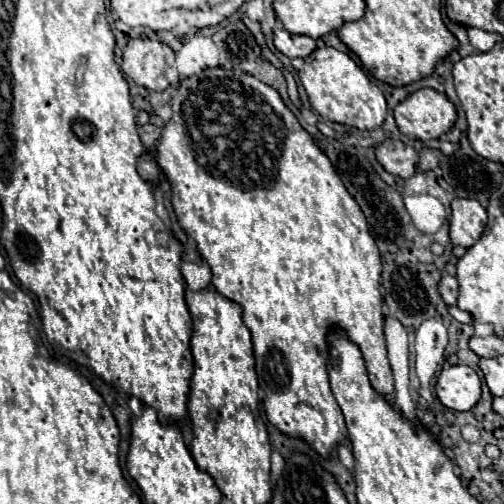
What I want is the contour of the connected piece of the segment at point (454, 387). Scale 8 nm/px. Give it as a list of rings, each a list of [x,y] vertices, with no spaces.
[[[444,366],[438,376],[436,394],[446,408],[468,412],[482,396],[482,382],[470,366]]]

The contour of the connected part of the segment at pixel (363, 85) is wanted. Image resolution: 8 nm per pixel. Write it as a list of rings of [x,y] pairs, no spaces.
[[[316,48],[312,56],[306,56],[304,60],[292,60],[292,66],[300,76],[312,108],[322,116],[322,120],[360,130],[374,130],[384,122],[386,100],[382,90],[346,52],[340,52],[336,48]]]

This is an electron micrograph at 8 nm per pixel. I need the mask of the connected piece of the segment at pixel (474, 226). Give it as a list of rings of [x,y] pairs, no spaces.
[[[456,198],[452,202],[452,218],[450,218],[450,240],[456,246],[470,248],[480,240],[486,228],[488,214],[478,200]]]

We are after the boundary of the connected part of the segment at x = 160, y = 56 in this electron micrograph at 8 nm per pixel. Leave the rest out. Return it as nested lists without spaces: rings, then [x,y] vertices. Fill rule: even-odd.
[[[150,38],[128,40],[122,72],[148,90],[166,90],[180,81],[172,48]]]

